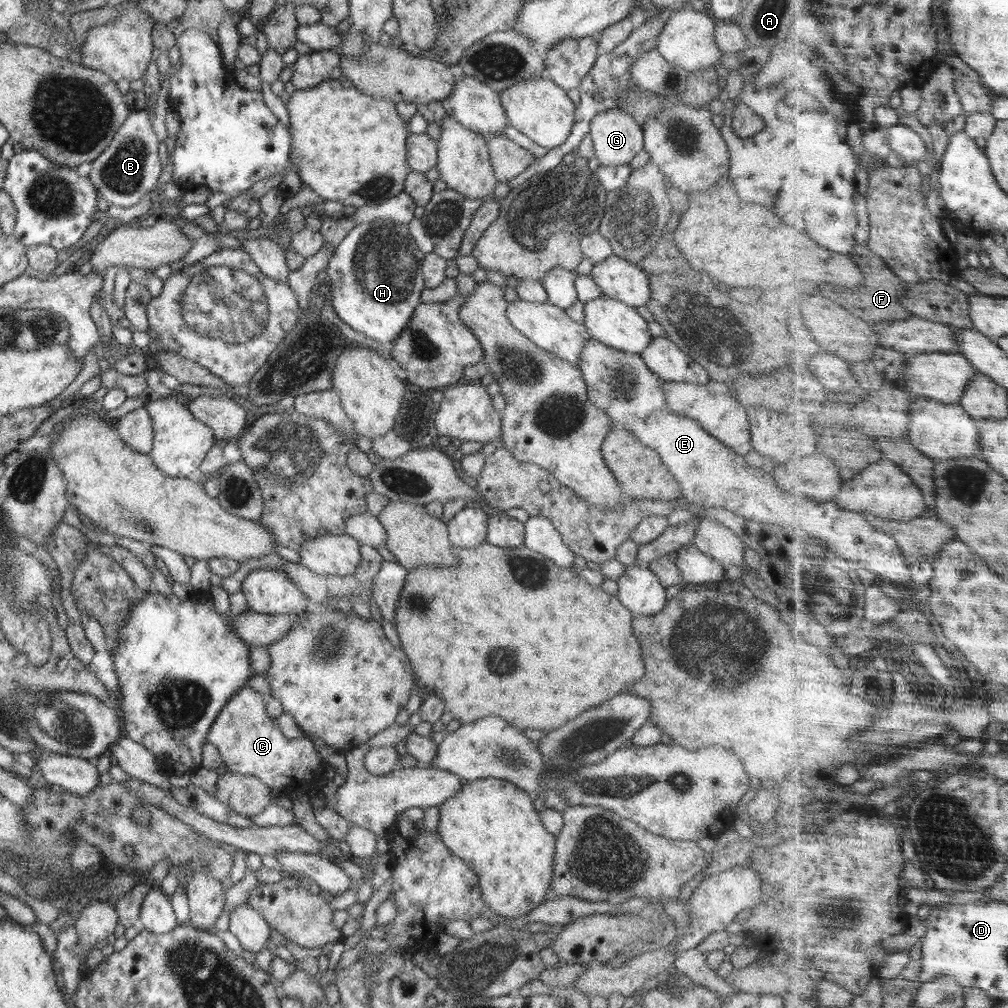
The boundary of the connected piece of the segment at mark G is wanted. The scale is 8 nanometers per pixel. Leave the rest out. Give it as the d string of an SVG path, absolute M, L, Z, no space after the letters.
M620 110L596 114L589 133L594 143L594 156L600 165L628 165L644 148L643 128Z

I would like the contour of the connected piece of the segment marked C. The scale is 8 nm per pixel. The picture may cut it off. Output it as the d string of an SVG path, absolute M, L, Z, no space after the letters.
M252 688L238 690L228 704L224 704L218 716L214 719L213 725L207 734L207 741L218 747L222 762L228 768L228 772L246 774L258 777L266 786L273 790L279 790L281 794L292 794L299 791L307 793L312 802L323 800L321 778L321 762L324 761L318 751L314 749L314 743L307 737L298 739L287 739L280 731L277 720L272 719L266 711L268 698L255 692Z

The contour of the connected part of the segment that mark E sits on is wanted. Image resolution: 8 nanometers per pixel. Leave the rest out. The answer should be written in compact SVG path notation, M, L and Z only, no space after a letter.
M592 339L582 349L582 364L579 369L587 386L588 400L606 411L615 428L629 430L642 444L652 447L660 455L666 468L680 483L681 499L699 506L725 508L735 515L756 522L762 521L764 524L777 524L796 531L807 530L811 535L828 542L832 552L838 556L865 566L879 579L890 582L894 587L902 591L913 591L916 588L910 566L906 564L906 557L902 553L897 537L890 536L890 533L878 528L877 525L868 521L864 514L840 508L836 502L819 503L818 500L808 498L807 494L800 496L800 494L782 492L770 473L748 464L743 455L716 440L695 420L672 412L665 401L662 390L663 380L644 365L638 354L620 352L603 342Z

